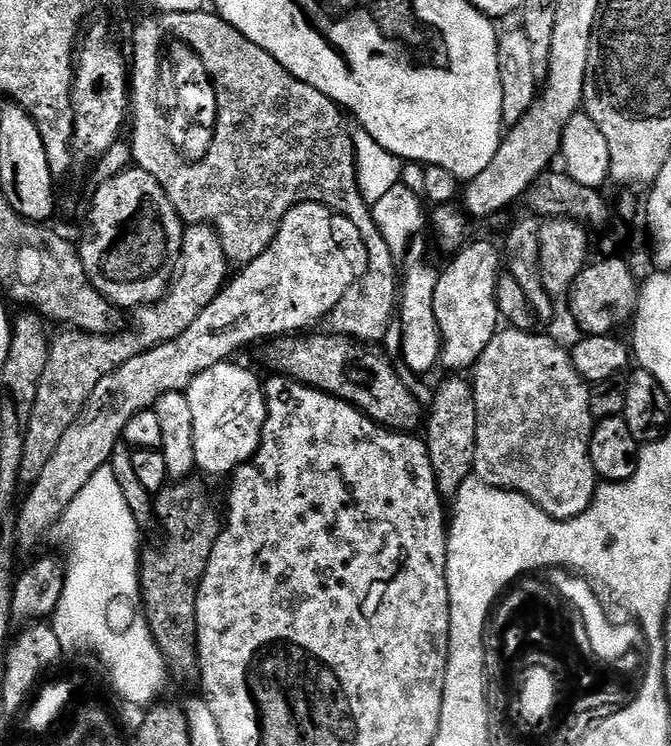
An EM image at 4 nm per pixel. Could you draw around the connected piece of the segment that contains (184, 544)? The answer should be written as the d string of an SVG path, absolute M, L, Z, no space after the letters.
M184 478L169 483L154 500L154 516L164 527L164 541L157 548L143 549L140 557L140 595L144 597L144 612L148 615L148 625L152 639L162 650L169 669L180 676L195 677L198 672L196 655L196 599L210 554L218 542L222 531L222 516L216 513L208 492L196 481L196 478Z

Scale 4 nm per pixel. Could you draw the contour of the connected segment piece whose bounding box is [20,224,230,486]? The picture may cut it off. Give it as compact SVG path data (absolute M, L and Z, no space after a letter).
M193 224L185 227L184 245L174 279L163 298L135 309L136 328L129 332L120 330L107 336L64 330L60 337L52 340L46 371L42 373L42 382L38 382L38 398L32 421L26 430L26 450L22 450L20 479L25 485L35 484L46 462L54 458L54 450L58 450L62 434L66 434L66 430L70 430L70 426L78 419L94 386L98 386L106 374L118 370L130 358L181 336L193 324L194 318L198 318L198 314L202 314L202 310L206 310L206 306L210 306L210 302L214 302L214 298L224 289L230 279L228 268L230 262L220 237L209 225Z

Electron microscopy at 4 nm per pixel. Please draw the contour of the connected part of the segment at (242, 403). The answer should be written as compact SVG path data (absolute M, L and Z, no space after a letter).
M225 362L217 368L211 368L206 370L202 374L198 374L198 378L194 378L192 385L186 389L186 395L190 402L190 411L194 413L194 452L196 454L196 468L199 471L204 471L208 476L224 476L227 477L229 474L236 471L237 468L242 464L247 464L251 460L255 452L260 449L260 439L264 433L264 423L268 417L268 402L264 398L264 385L261 377L256 377L254 373L248 368L243 368L240 364L232 364L236 362Z

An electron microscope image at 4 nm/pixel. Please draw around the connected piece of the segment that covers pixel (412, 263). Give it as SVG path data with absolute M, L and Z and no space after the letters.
M416 238L410 244L408 254L402 261L402 271L400 274L400 293L398 296L398 323L401 332L400 353L404 358L405 364L414 372L424 374L430 371L434 366L437 367L440 358L440 352L443 348L441 342L441 330L438 326L437 318L434 313L434 289L437 286L439 269L434 268L426 258L426 246Z

